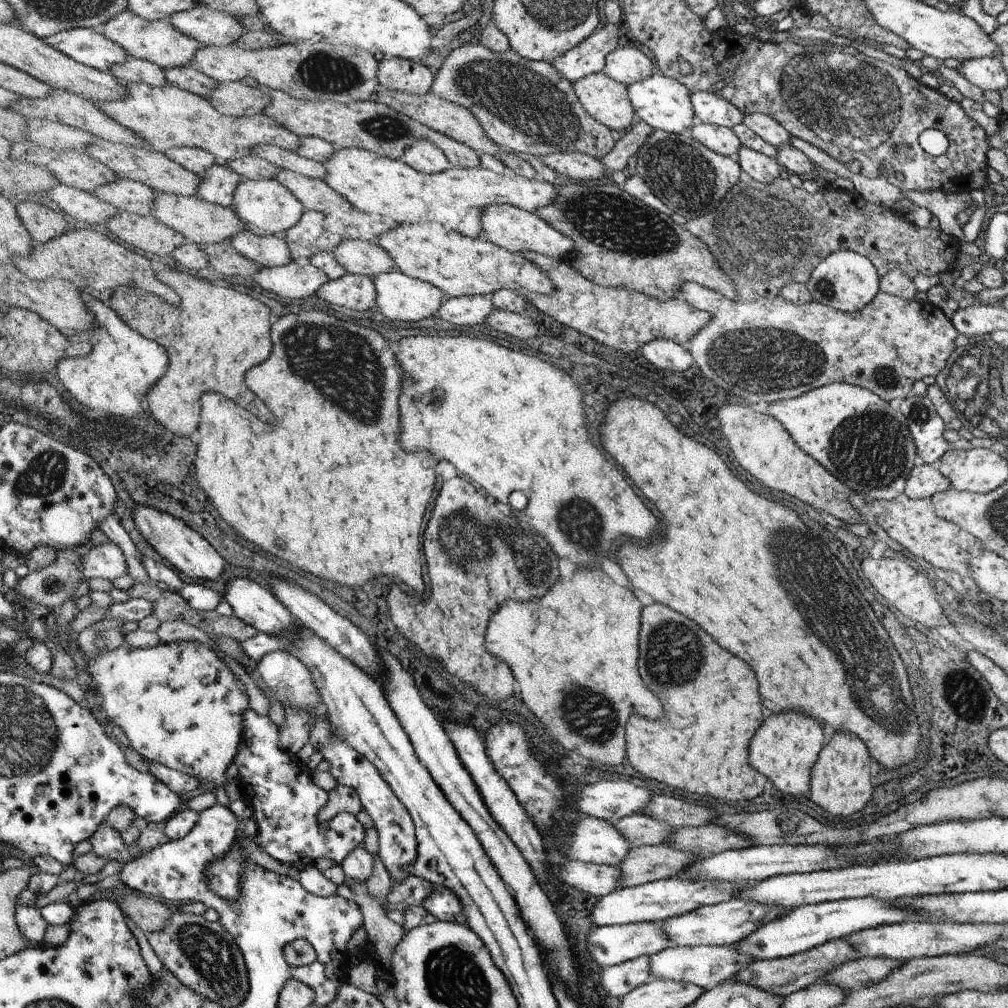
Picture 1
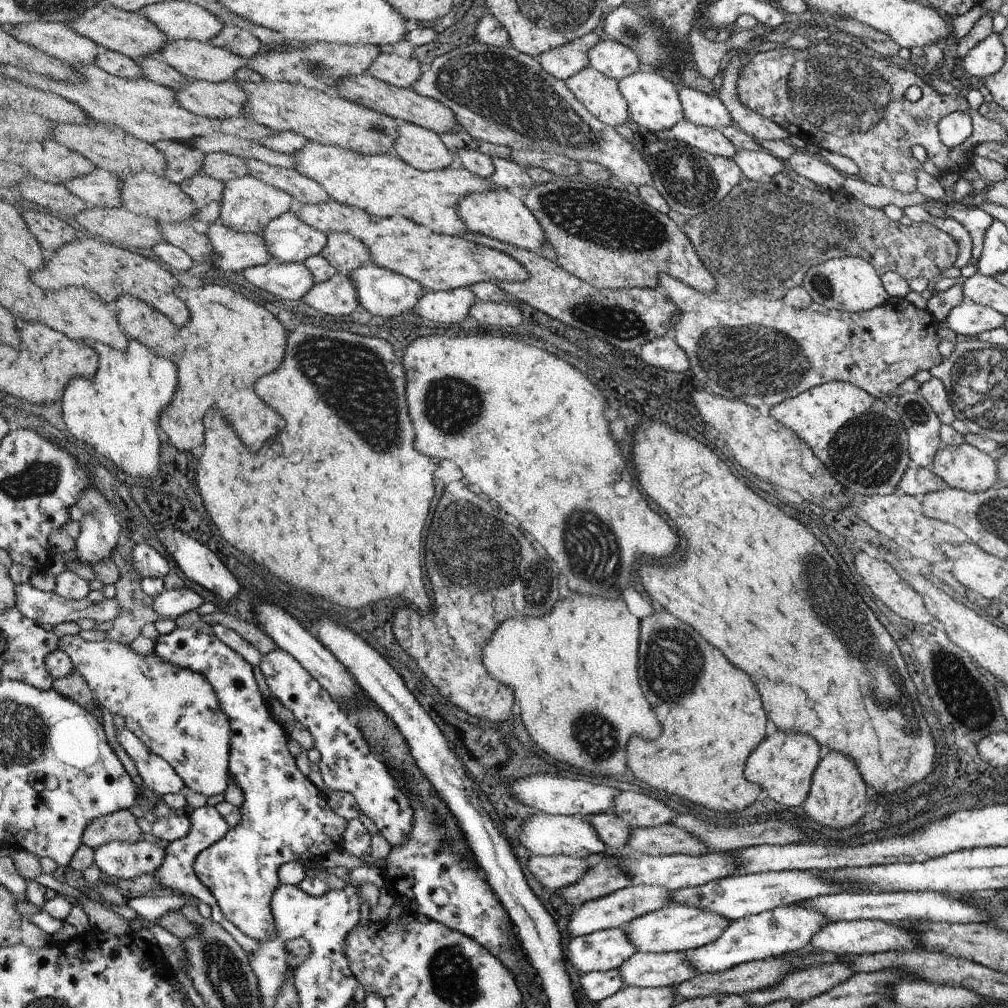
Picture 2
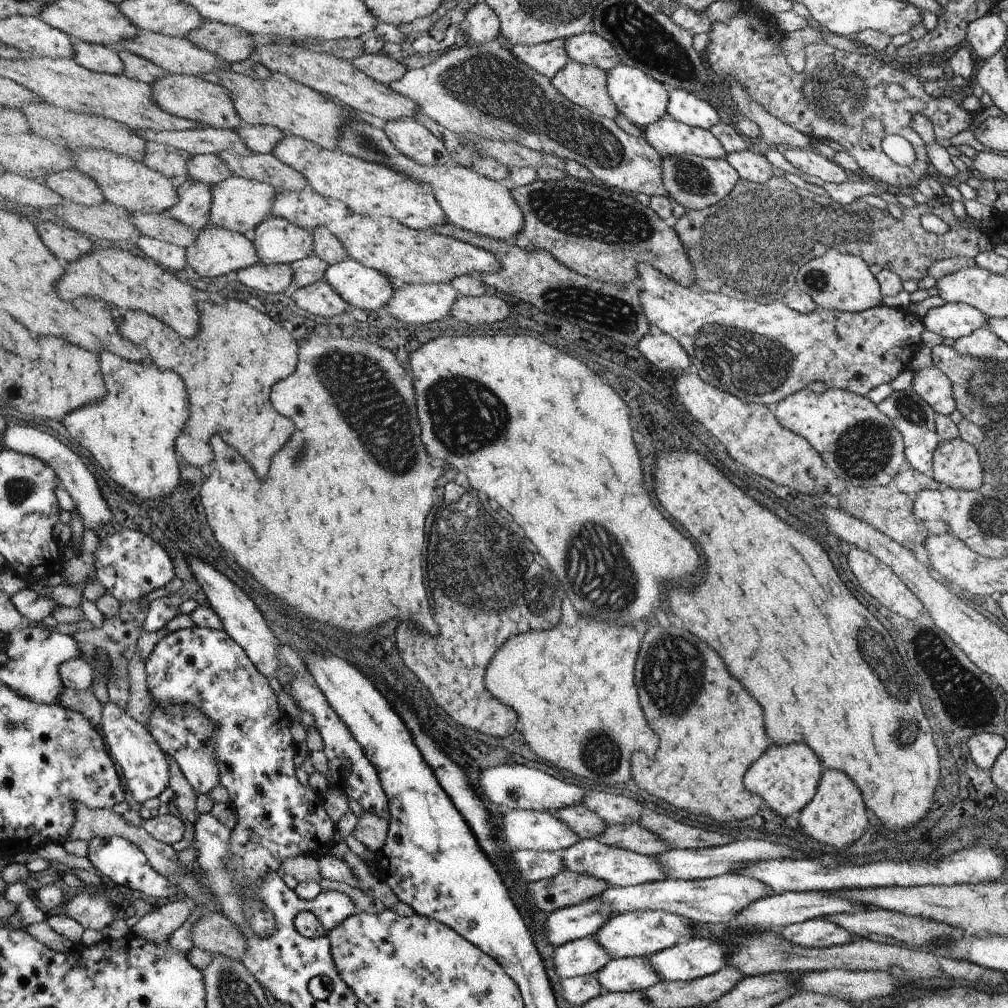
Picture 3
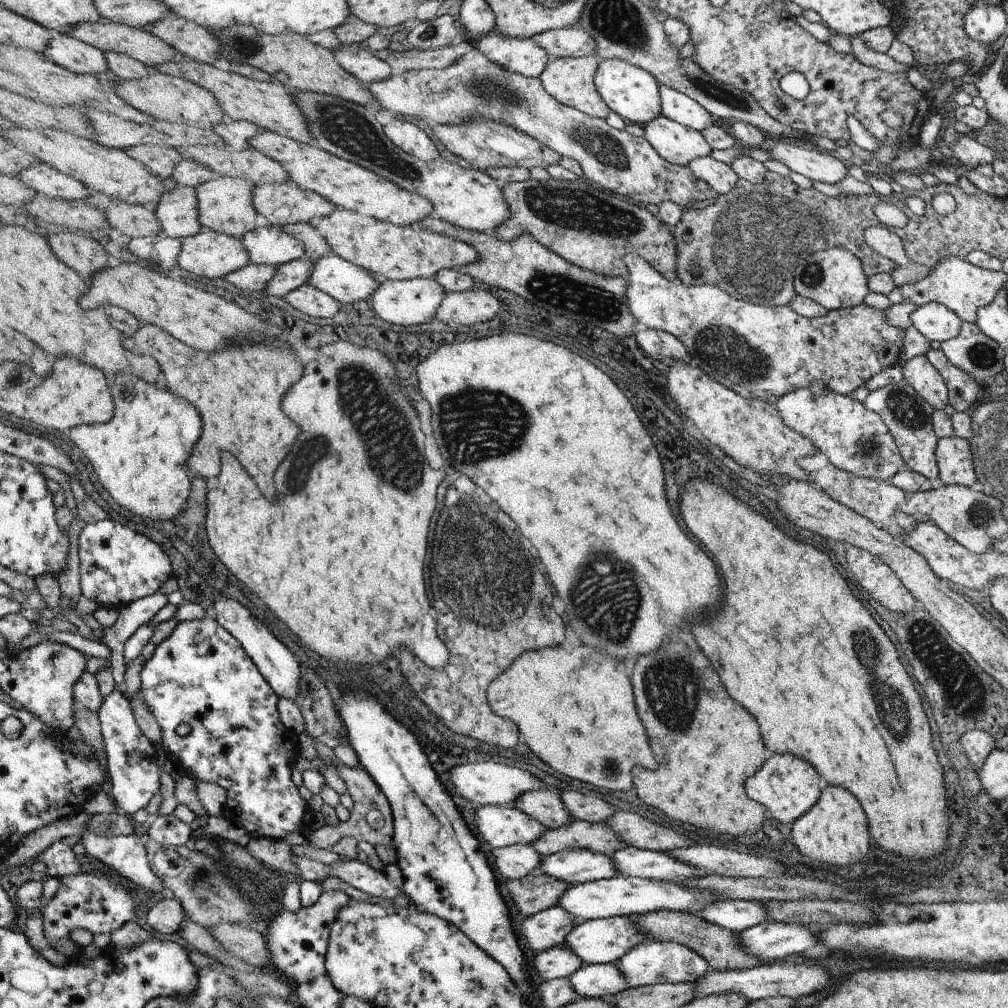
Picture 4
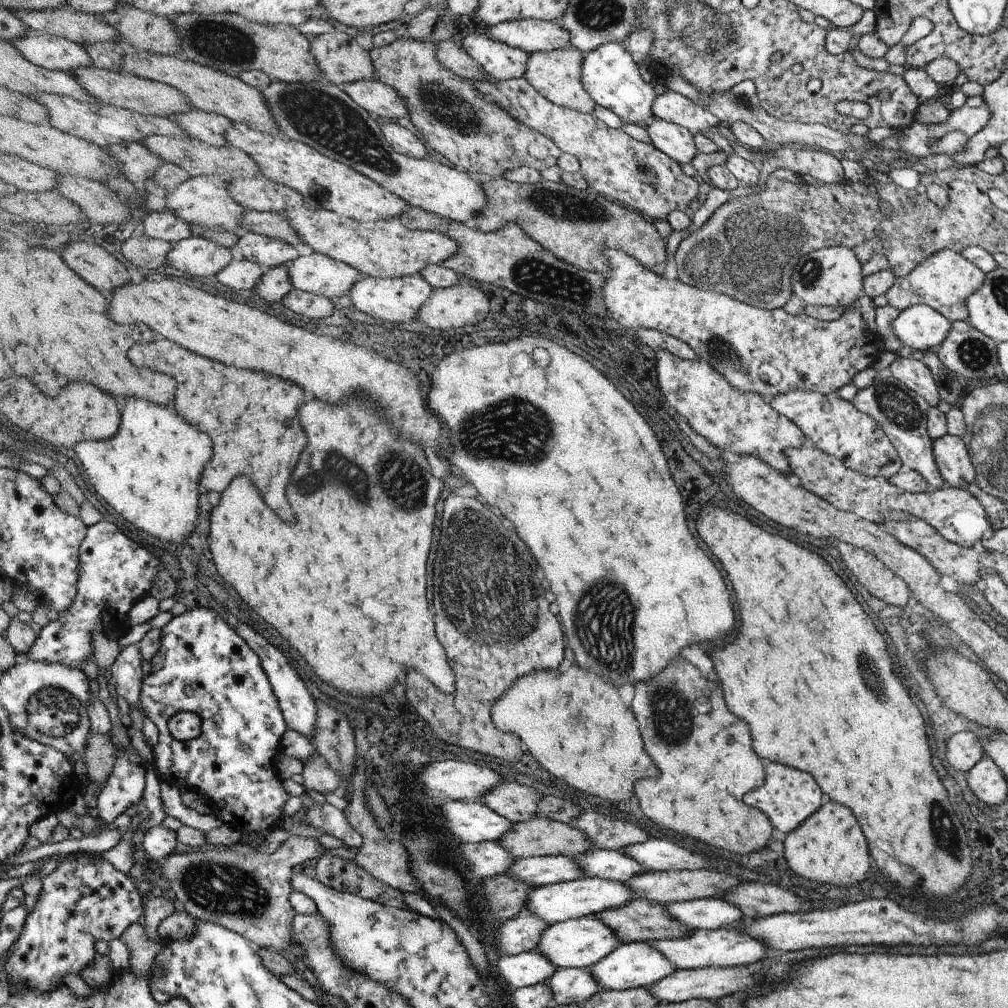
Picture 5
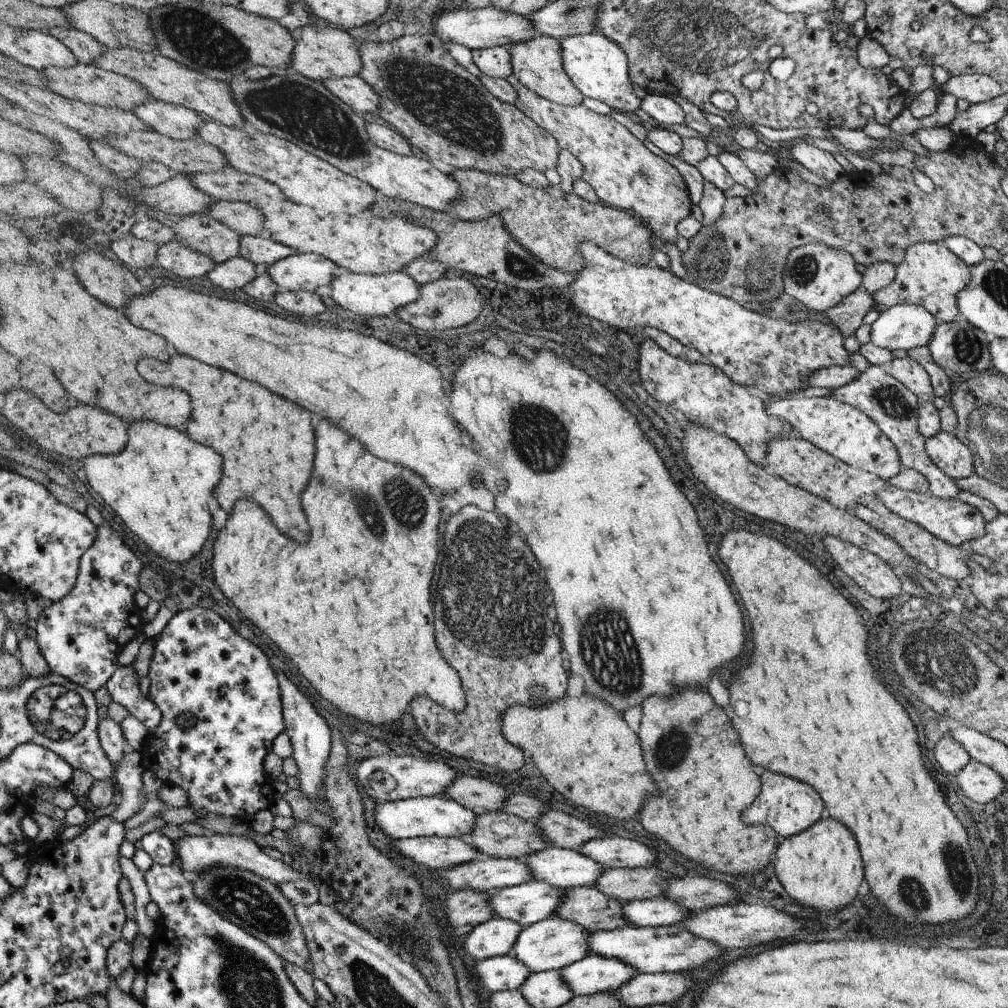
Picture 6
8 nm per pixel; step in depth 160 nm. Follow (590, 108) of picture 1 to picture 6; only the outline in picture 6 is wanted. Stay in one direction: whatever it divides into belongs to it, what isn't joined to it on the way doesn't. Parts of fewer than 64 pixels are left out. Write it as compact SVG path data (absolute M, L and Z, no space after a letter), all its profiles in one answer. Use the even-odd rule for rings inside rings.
M538 35L531 41L519 42L509 46L511 62L514 64L513 75L520 84L527 86L541 97L564 106L582 105L585 96L583 91L572 82L563 66L563 44L559 39Z

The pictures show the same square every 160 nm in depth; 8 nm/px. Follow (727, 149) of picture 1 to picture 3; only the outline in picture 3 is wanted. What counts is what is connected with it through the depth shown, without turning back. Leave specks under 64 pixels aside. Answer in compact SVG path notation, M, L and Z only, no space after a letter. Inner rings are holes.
M668 115L655 124L648 125L643 129L646 133L646 140L662 157L668 155L683 155L690 153L705 159L722 159L728 155L726 147L712 134L711 129L703 129L700 127L691 127L686 123L677 121L672 115Z

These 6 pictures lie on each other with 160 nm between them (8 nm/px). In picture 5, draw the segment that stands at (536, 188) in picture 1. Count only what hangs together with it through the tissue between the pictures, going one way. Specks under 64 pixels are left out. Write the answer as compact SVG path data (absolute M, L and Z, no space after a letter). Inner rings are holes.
M239 125L230 127L227 130L226 140L228 145L243 150L254 162L257 162L260 174L274 182L297 190L311 208L328 209L339 215L344 215L345 217L350 216L350 218L356 219L357 221L369 223L386 219L396 219L397 217L402 219L403 217L401 215L410 207L399 195L380 186L379 183L374 182L371 178L368 178L367 175L354 170L351 166L343 162L338 162L336 159L331 159L328 158L327 155L320 154L320 151L314 150L311 146L303 142L290 140L283 135L271 135Z

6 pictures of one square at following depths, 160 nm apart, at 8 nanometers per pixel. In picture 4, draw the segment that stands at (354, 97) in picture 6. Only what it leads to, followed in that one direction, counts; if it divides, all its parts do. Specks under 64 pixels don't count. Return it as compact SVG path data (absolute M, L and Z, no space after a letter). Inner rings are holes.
M472 45L465 46L457 61L440 70L412 69L397 75L393 73L386 80L374 81L368 86L373 100L376 100L384 110L391 111L399 118L416 116L435 126L461 125L475 117L481 117L506 124L508 127L515 128L516 131L522 131L561 154L562 157L574 158L581 164L583 177L621 197L629 198L630 202L636 205L656 204L658 206L661 202L672 201L684 208L691 200L704 200L710 195L696 190L697 178L687 166L668 162L660 156L659 151L648 142L646 137L635 137L625 129L618 130L611 127L606 119L587 115L576 107L561 103L559 99L548 94L540 77L527 77L507 71Z

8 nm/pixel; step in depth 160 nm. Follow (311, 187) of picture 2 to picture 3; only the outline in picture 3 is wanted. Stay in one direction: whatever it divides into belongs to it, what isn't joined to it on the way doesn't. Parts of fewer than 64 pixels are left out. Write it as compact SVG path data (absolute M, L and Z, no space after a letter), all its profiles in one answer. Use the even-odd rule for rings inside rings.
M223 151L219 156L227 162L232 175L271 184L278 192L300 192L308 185L303 174L280 162L273 154L252 153L250 156L240 156Z

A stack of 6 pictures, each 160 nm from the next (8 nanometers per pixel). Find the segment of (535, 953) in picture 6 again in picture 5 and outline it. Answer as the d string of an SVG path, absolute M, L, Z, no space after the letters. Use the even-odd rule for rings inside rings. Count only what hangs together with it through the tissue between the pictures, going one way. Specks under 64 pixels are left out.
M582 917L550 925L540 937L538 949L557 968L589 969L622 945L619 936L599 918Z

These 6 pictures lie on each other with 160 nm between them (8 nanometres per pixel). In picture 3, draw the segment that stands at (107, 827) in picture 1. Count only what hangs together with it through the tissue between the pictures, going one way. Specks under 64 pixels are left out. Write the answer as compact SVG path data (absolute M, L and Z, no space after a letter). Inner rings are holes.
M119 836L109 839L98 837L90 843L91 849L88 857L91 862L98 871L108 876L115 884L144 892L152 900L168 901L175 898L177 887L155 870L143 850L140 850L130 839Z

